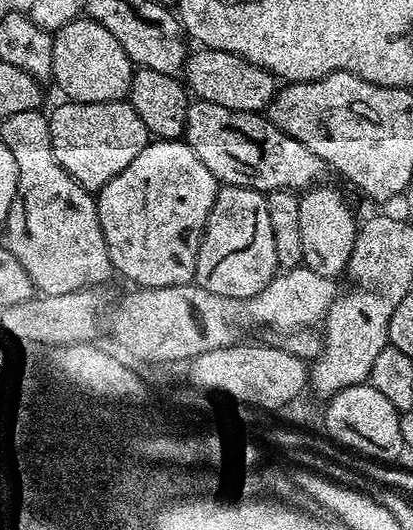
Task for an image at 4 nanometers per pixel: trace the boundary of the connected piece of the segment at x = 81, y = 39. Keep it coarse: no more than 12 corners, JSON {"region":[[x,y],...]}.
{"region":[[104,25],[53,32],[52,83],[67,100],[116,102],[135,66]]}

